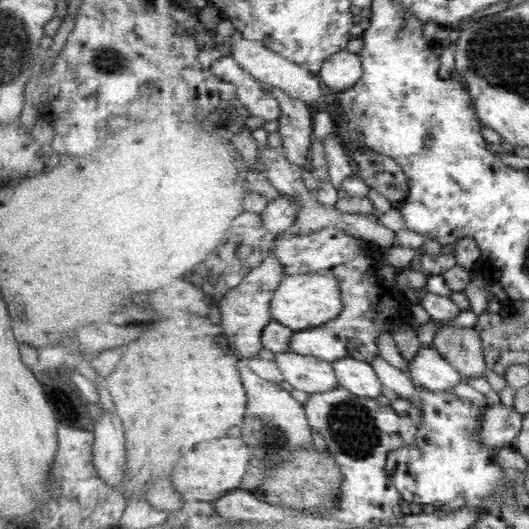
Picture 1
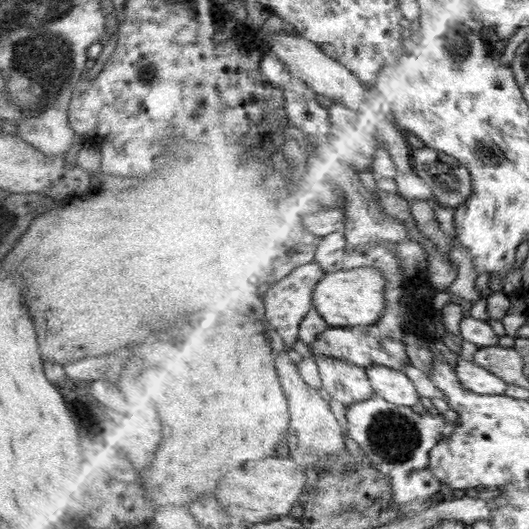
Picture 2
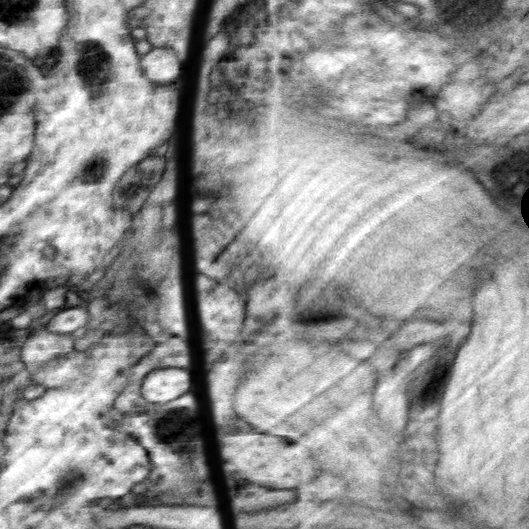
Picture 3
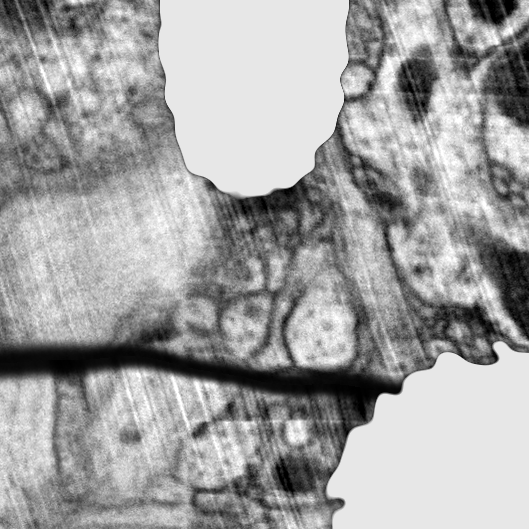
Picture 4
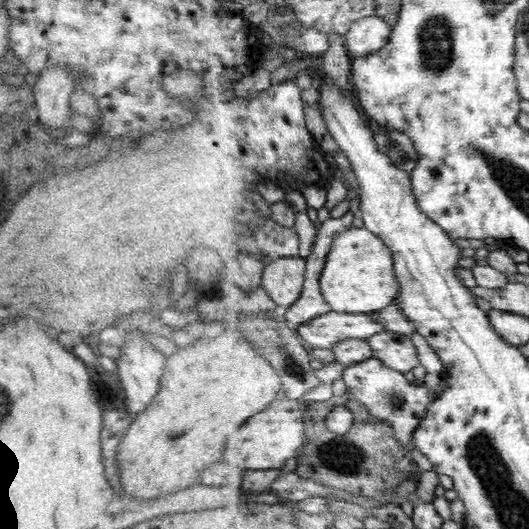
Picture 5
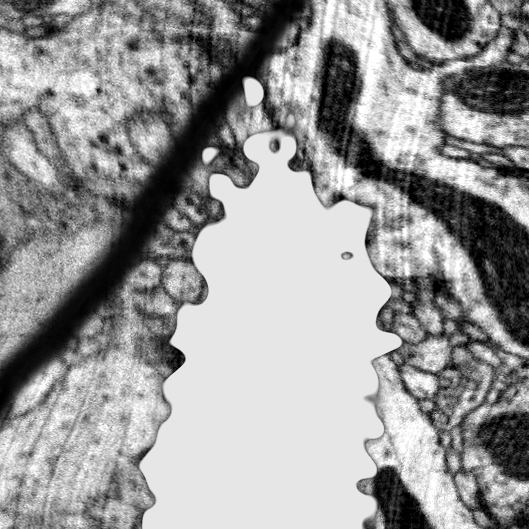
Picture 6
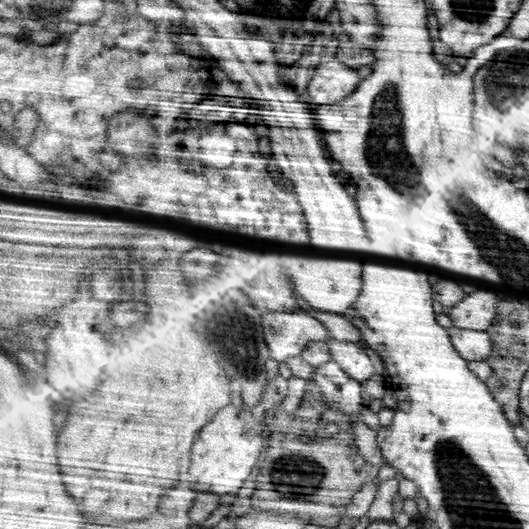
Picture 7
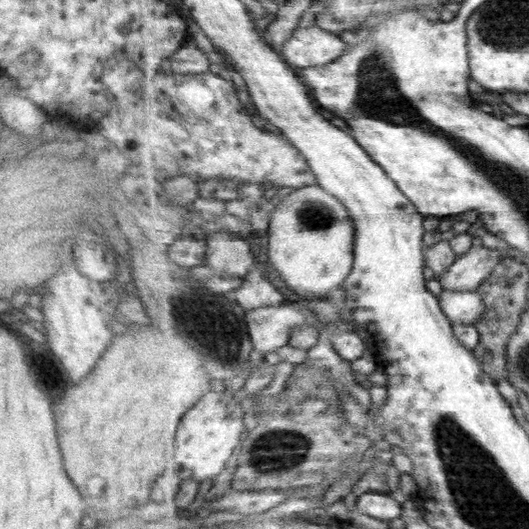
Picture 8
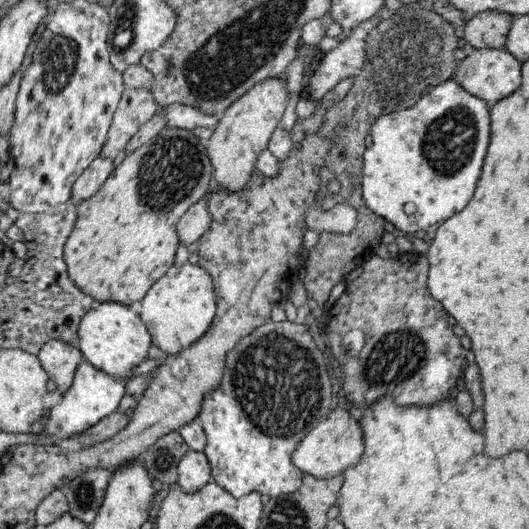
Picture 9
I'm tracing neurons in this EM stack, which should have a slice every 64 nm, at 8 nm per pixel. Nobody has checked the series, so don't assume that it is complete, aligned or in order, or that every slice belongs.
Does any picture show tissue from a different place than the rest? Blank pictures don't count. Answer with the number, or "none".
9

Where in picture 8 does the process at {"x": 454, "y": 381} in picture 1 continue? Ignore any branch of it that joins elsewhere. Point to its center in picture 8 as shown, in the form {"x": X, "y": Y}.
{"x": 469, "y": 307}

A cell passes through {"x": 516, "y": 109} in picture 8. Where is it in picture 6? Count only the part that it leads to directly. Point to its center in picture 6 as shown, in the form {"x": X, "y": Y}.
{"x": 527, "y": 158}

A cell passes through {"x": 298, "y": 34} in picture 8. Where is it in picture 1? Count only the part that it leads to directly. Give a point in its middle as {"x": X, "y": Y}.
{"x": 343, "y": 70}

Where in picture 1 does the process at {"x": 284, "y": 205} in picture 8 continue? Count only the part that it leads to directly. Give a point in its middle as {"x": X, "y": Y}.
{"x": 306, "y": 300}

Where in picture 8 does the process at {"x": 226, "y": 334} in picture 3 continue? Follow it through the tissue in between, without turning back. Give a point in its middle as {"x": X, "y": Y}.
{"x": 228, "y": 251}

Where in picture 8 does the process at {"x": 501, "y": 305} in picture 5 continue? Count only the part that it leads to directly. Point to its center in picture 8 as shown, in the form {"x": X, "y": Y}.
{"x": 476, "y": 266}

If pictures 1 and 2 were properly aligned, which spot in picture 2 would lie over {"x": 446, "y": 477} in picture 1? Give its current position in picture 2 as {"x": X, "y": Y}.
{"x": 496, "y": 461}

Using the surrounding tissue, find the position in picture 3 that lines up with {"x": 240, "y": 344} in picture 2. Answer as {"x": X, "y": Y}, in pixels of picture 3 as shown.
{"x": 278, "y": 351}

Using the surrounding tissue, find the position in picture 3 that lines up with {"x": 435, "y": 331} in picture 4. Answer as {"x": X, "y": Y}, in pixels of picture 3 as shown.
{"x": 74, "y": 302}

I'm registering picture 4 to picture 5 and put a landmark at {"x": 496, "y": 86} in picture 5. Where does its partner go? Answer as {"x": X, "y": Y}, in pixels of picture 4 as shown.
{"x": 466, "y": 145}

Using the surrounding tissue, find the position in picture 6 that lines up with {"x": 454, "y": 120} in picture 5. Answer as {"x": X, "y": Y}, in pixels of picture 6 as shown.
{"x": 362, "y": 147}

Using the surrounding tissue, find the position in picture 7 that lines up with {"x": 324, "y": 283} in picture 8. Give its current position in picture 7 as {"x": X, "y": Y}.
{"x": 334, "y": 299}

